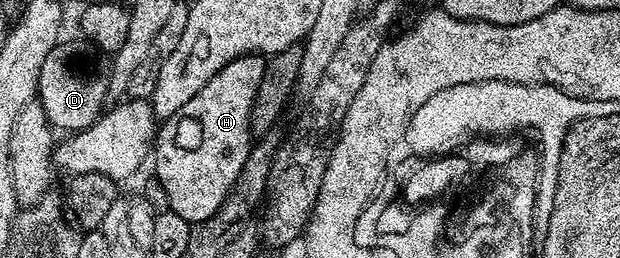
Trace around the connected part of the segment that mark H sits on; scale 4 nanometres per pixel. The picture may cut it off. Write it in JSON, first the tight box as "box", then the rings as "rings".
{"box":[153,54,267,224],"rings":[[[246,54],[221,68],[189,104],[177,108],[173,116],[169,116],[158,127],[153,143],[153,162],[155,158],[155,174],[159,177],[159,186],[167,197],[166,205],[174,214],[187,222],[198,224],[209,220],[217,208],[230,194],[241,168],[245,168],[245,160],[253,145],[251,132],[251,109],[257,96],[257,88],[261,84],[261,76],[265,76],[267,67],[264,55]]]}

